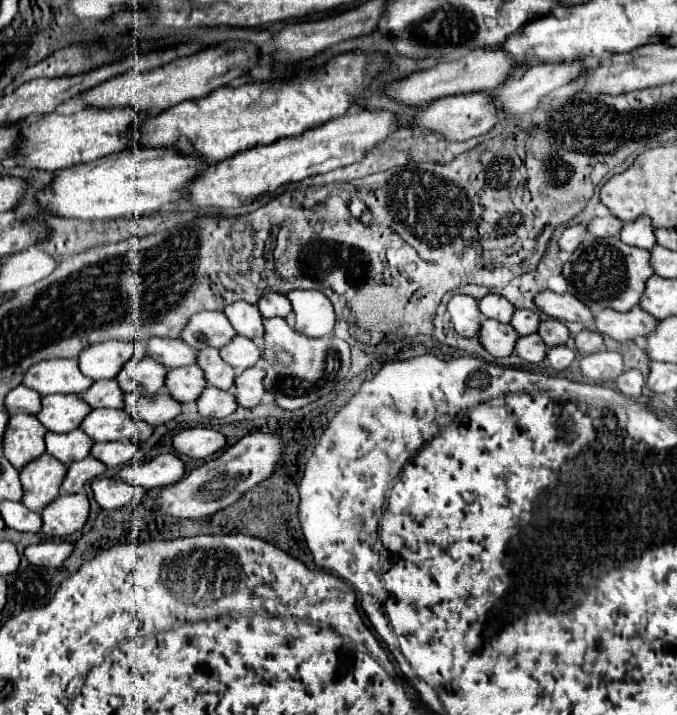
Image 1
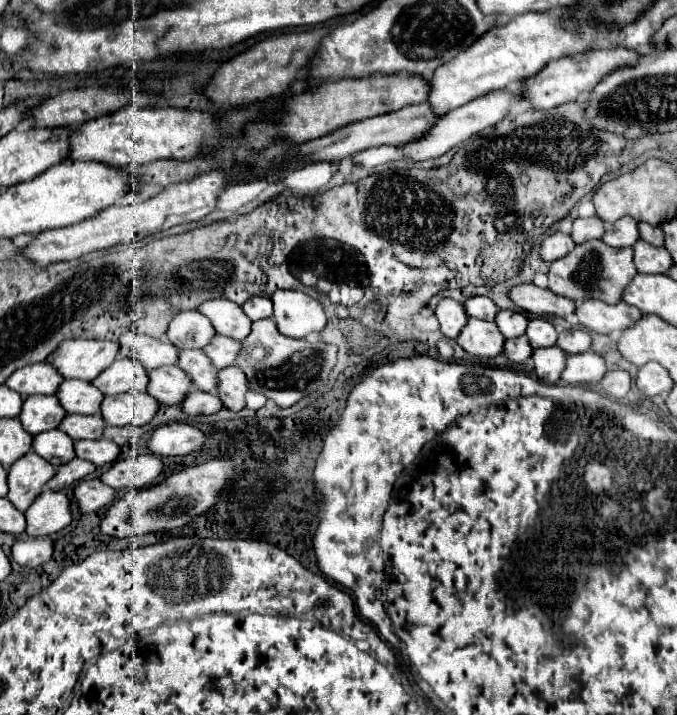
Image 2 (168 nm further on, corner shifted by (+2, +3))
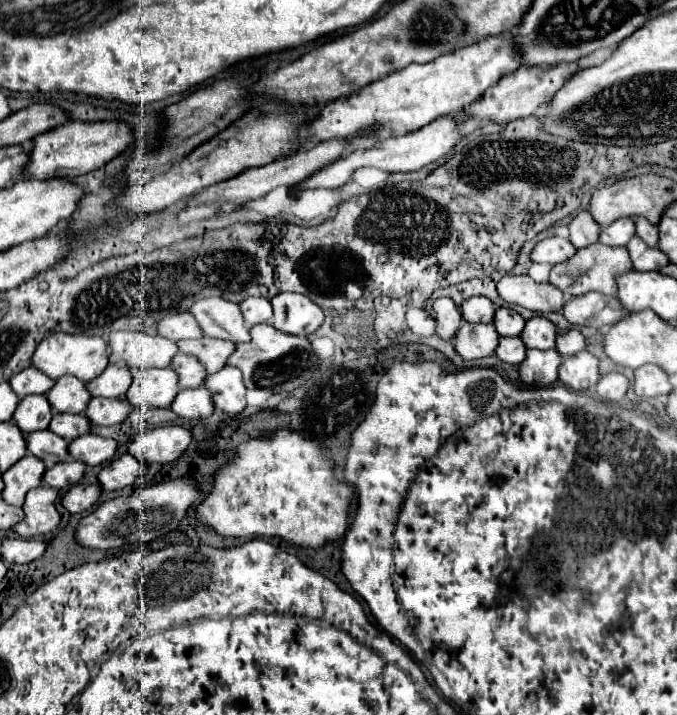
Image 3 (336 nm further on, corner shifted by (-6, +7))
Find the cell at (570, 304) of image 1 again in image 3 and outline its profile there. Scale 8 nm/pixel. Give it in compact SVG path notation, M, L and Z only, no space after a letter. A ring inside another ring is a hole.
M504 275L496 283L496 291L506 303L536 313L544 313L546 309L560 311L564 305L564 293L560 289L554 289L550 283L536 283L528 275Z

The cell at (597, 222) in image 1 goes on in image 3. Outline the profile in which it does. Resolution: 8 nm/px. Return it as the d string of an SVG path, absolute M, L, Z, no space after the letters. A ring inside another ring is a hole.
M580 211L568 225L570 229L570 243L576 247L576 249L582 249L582 247L588 247L592 243L598 241L598 235L600 235L600 225L596 225L596 221L592 219L592 215L588 211Z

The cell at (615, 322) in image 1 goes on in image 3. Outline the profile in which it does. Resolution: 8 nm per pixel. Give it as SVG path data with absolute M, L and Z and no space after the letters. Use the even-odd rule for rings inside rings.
M586 293L580 297L570 297L564 303L562 315L572 325L588 325L594 329L602 329L602 325L612 325L620 321L628 311L620 305L616 297L608 297L602 293Z

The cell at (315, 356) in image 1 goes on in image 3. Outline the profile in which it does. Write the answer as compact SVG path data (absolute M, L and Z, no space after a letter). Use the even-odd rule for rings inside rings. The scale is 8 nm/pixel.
M260 323L250 329L250 341L238 343L234 353L228 357L226 365L238 367L248 389L270 389L272 393L288 393L310 379L318 369L318 359L306 337L296 337L274 329L268 323Z

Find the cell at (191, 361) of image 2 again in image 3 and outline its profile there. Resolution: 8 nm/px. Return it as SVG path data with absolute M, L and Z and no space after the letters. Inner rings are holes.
M176 353L172 357L170 369L176 371L180 389L194 389L194 387L204 385L206 371L204 371L204 367L200 365L200 361L196 357L190 357L190 355L184 355L184 353Z

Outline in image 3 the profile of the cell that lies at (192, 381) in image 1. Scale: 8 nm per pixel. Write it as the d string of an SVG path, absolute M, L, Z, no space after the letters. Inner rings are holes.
M142 369L134 373L132 385L126 391L126 399L136 409L152 409L152 407L168 407L178 393L178 377L176 373L166 369Z

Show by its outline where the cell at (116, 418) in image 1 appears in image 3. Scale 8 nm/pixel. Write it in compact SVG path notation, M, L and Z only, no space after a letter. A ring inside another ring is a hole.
M58 413L52 417L48 429L60 437L64 437L66 441L72 441L80 435L86 435L90 431L90 421L84 415L64 415Z

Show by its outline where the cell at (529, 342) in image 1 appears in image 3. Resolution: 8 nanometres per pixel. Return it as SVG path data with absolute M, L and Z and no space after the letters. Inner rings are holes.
M500 337L496 347L496 357L510 365L520 365L526 357L526 347L520 341L520 337Z

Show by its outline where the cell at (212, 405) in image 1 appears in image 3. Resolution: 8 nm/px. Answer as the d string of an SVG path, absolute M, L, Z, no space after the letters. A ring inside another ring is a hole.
M206 387L182 389L182 391L178 391L170 409L178 417L184 417L184 419L206 419L214 413L212 393Z

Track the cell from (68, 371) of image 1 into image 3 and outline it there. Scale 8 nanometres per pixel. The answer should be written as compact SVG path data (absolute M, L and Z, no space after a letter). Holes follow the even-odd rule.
M28 367L24 371L20 371L16 377L10 379L10 387L12 391L22 399L26 395L42 395L46 393L50 387L54 385L52 379L44 377L44 373L40 373L34 367Z

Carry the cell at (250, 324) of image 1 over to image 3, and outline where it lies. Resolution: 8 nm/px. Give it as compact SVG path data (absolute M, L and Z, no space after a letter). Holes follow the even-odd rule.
M206 297L192 305L190 313L196 317L202 333L212 339L226 339L232 343L250 341L250 333L244 327L240 307L220 297Z

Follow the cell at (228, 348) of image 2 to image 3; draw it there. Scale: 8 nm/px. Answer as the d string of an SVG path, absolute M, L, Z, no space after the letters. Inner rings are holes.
M192 339L192 341L176 341L178 349L186 355L196 357L206 373L216 373L226 365L226 359L230 353L234 353L234 343L232 341L220 341L220 339Z

